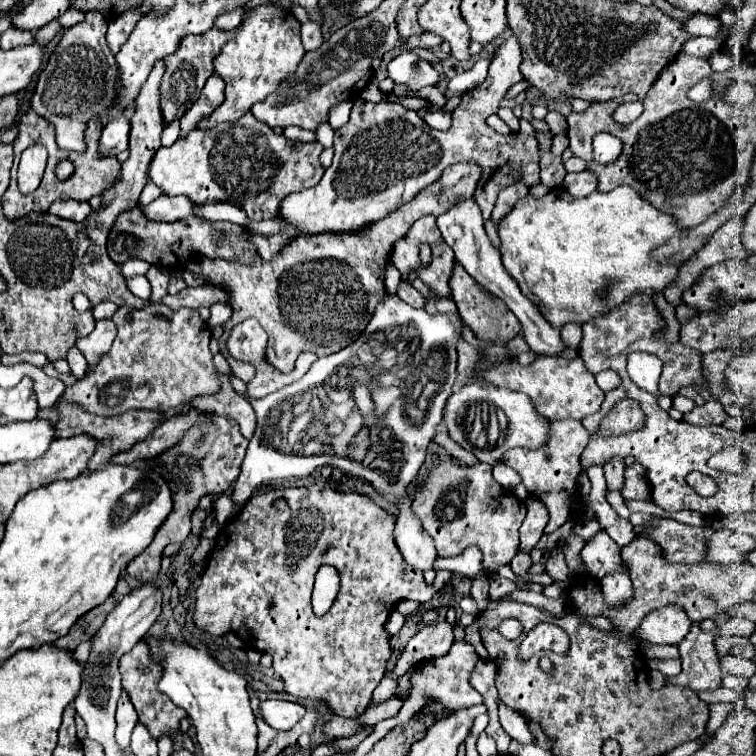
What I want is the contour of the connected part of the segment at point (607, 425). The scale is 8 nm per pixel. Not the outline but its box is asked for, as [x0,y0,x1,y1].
[600,401,644,435]

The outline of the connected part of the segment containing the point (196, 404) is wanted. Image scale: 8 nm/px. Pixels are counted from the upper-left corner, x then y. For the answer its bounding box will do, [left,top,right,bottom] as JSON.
[192,373,256,439]

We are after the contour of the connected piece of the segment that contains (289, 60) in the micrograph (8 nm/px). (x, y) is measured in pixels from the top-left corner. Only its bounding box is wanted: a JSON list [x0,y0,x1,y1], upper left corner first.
[198,3,306,129]

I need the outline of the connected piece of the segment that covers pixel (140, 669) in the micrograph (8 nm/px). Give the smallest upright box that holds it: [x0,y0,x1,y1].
[120,643,194,753]

